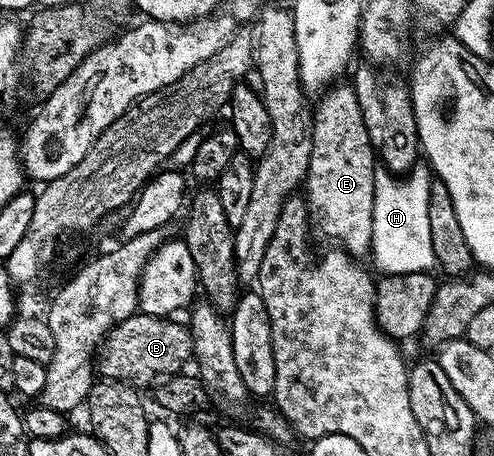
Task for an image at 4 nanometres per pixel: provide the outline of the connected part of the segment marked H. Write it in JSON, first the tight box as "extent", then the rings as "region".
{"extent":[370,165,436,275],"region":[[[383,165],[376,166],[370,254],[378,274],[406,275],[430,272],[436,266],[427,208],[433,179],[428,170],[421,170],[415,169],[407,176],[398,177]]]}

